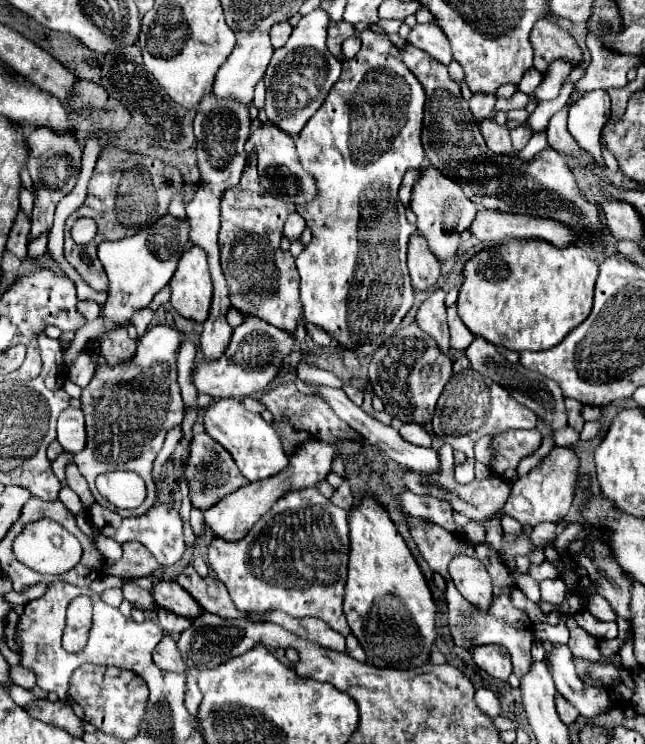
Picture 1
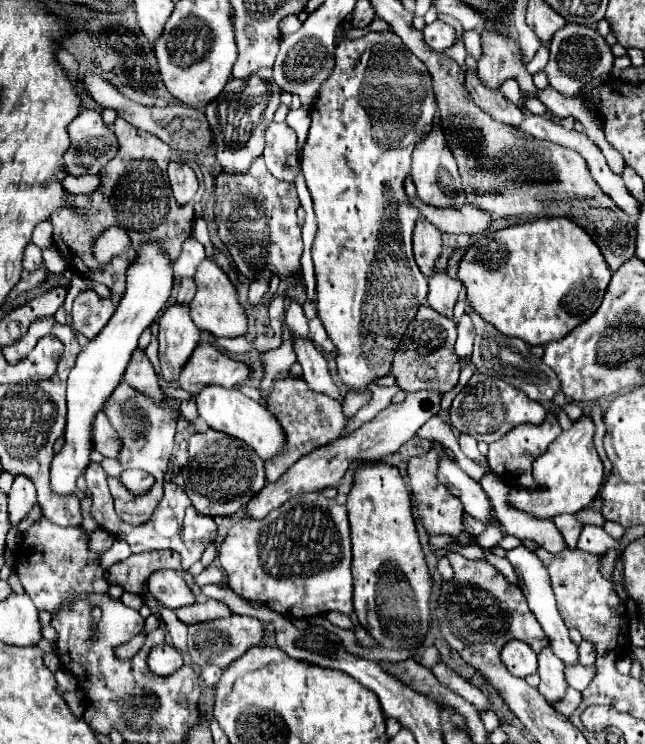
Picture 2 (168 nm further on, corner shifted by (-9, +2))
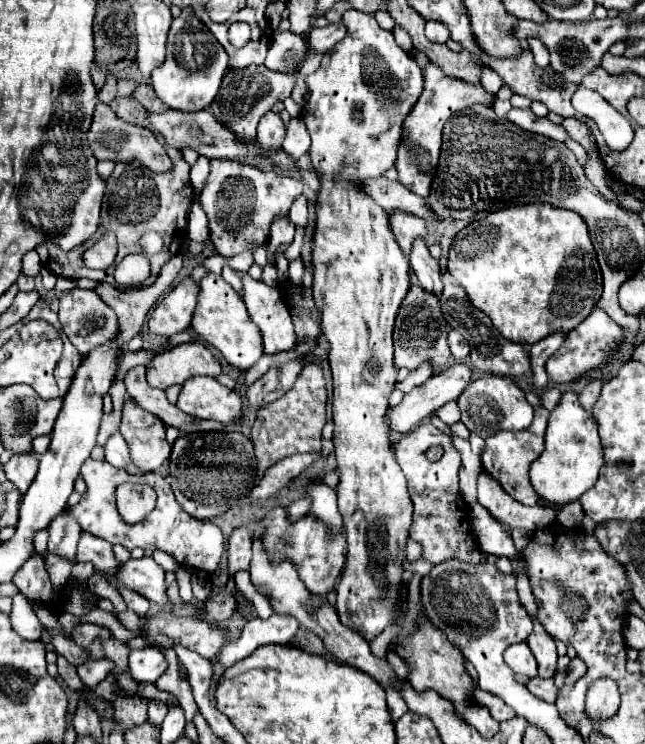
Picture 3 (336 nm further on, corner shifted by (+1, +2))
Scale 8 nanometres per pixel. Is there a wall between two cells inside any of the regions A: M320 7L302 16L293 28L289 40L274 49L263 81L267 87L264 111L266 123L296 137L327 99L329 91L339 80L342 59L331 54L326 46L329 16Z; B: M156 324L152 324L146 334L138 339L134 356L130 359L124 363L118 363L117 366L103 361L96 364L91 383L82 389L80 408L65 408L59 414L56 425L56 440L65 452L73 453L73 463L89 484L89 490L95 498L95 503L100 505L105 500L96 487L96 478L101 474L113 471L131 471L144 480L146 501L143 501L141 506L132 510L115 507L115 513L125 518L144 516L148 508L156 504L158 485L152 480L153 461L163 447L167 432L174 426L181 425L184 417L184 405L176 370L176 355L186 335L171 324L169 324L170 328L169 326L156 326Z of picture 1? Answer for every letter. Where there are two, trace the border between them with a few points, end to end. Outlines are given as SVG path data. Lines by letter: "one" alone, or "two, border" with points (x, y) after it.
A: one
B: two, border (81, 408), (85, 424), (85, 443), (78, 451), (73, 453)

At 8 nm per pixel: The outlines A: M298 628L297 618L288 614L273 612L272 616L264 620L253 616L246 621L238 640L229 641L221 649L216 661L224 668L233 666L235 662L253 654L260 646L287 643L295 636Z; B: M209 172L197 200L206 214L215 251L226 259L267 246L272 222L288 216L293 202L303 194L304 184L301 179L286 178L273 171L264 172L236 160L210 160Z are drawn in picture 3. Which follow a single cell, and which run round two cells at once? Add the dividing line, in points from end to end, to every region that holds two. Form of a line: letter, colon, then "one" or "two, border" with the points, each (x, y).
A: one
B: one

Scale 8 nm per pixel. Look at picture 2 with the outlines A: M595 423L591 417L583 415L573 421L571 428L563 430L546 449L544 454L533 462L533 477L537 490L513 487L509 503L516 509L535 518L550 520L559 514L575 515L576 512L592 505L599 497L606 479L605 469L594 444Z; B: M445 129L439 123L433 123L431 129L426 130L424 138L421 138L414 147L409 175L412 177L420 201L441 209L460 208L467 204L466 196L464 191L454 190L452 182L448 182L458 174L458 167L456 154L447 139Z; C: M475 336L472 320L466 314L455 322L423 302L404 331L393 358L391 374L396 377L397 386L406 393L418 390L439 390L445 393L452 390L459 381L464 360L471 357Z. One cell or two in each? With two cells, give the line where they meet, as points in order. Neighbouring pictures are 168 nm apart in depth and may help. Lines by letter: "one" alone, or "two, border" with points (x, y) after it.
A: one
B: one
C: two, border (457, 322), (454, 350), (463, 360)

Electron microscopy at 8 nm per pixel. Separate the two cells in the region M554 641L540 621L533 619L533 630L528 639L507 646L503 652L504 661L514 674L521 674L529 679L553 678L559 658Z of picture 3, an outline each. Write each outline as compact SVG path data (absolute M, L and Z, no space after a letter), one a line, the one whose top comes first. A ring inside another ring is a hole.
M533 619L532 633L528 635L525 642L528 643L530 651L536 657L536 663L538 663L537 678L553 678L554 672L556 672L556 661L559 655L556 653L557 649L554 641L555 639L547 634L540 621Z
M527 642L507 646L506 651L503 652L503 658L514 674L521 674L529 679L537 677L538 663Z

